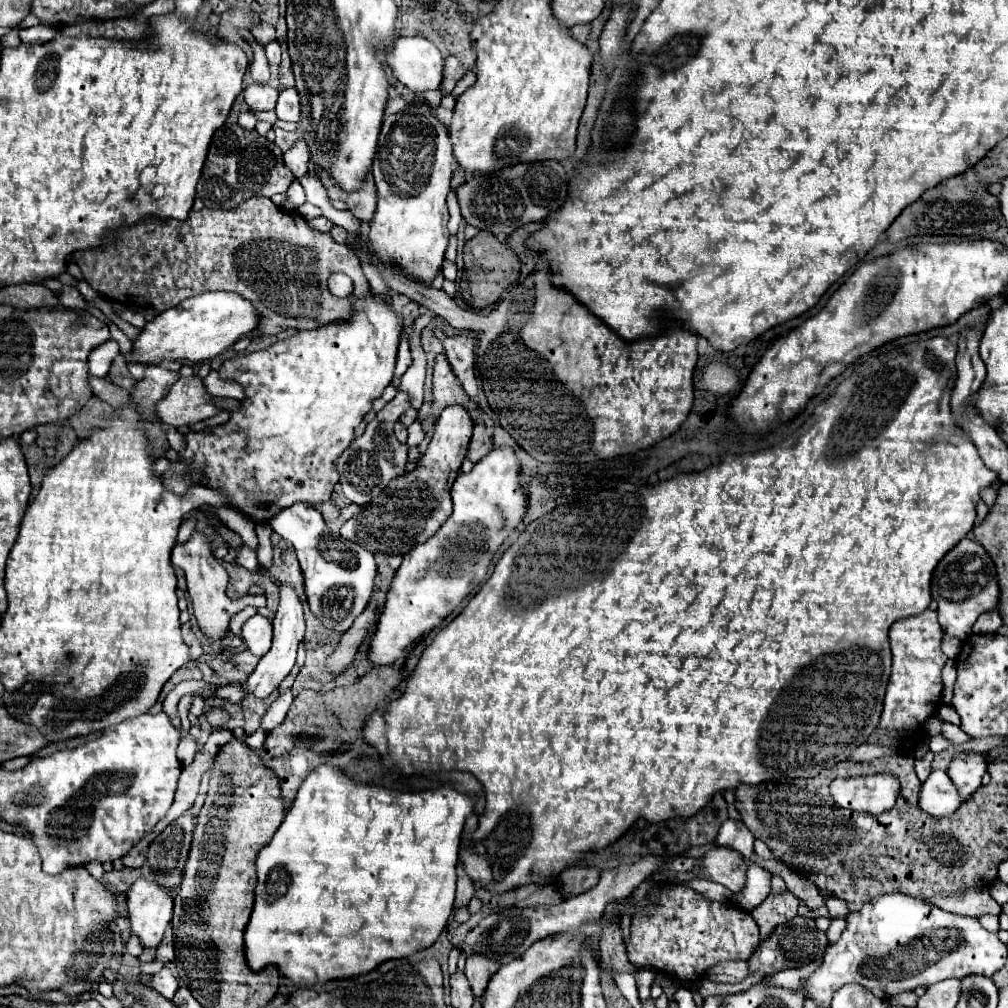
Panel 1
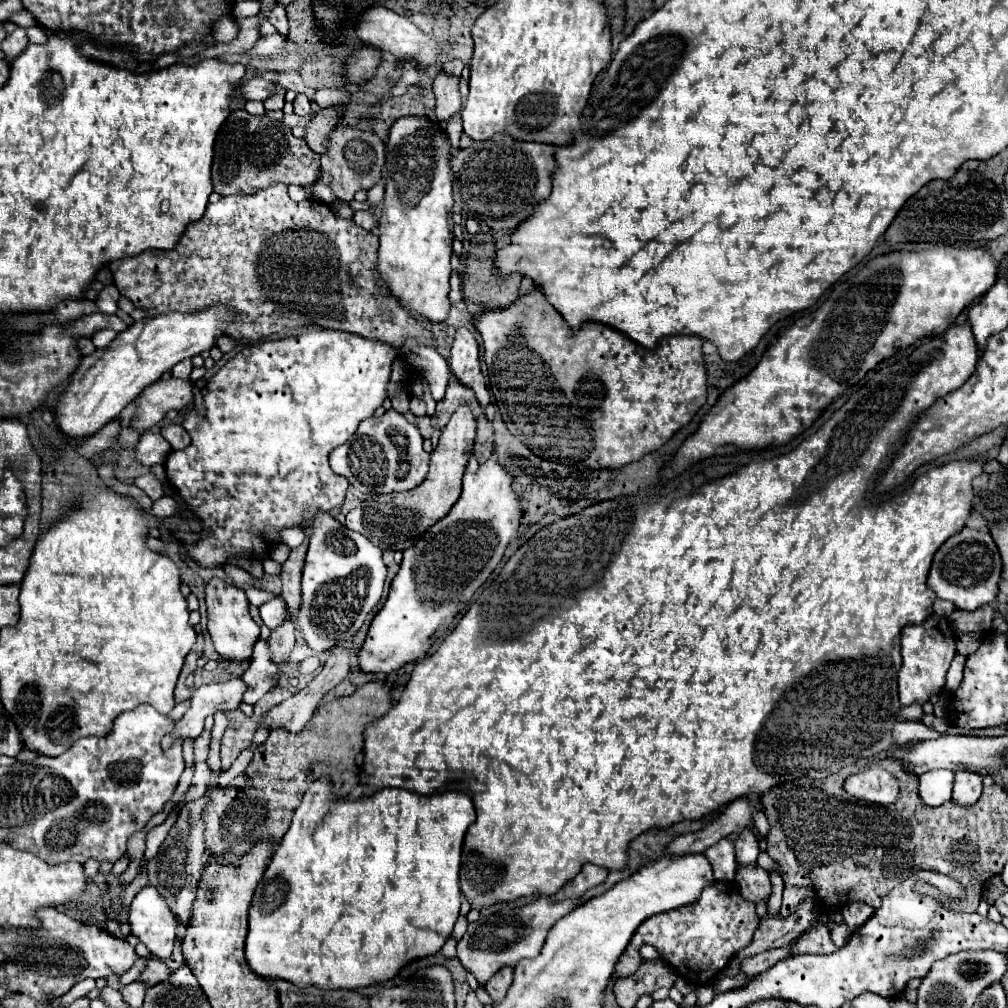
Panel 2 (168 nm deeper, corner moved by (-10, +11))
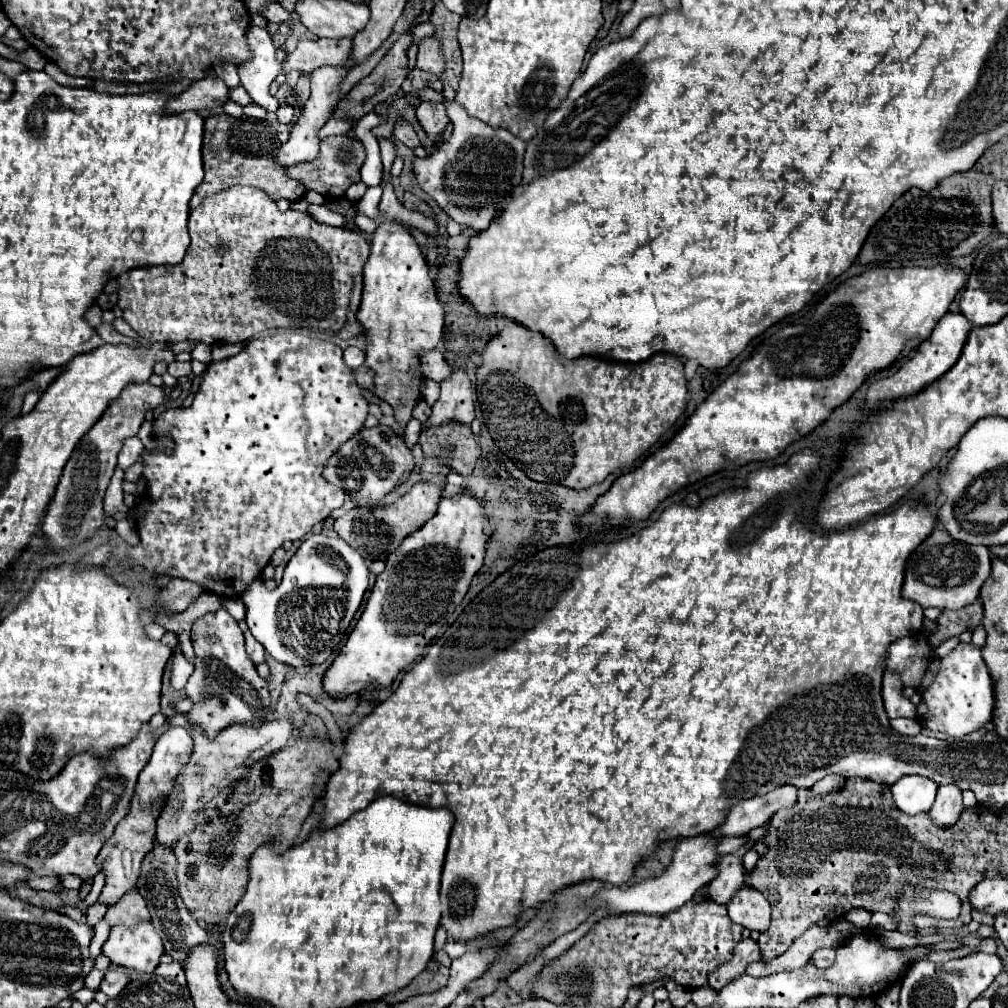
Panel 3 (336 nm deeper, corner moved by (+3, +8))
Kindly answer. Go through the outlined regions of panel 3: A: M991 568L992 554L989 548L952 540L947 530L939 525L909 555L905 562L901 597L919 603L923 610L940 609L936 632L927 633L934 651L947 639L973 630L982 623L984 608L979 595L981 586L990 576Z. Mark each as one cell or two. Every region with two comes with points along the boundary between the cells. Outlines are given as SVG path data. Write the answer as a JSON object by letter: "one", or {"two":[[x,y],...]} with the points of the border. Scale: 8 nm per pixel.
{"A":{"two":[[978,598],[961,608],[943,609],[941,611]]}}

